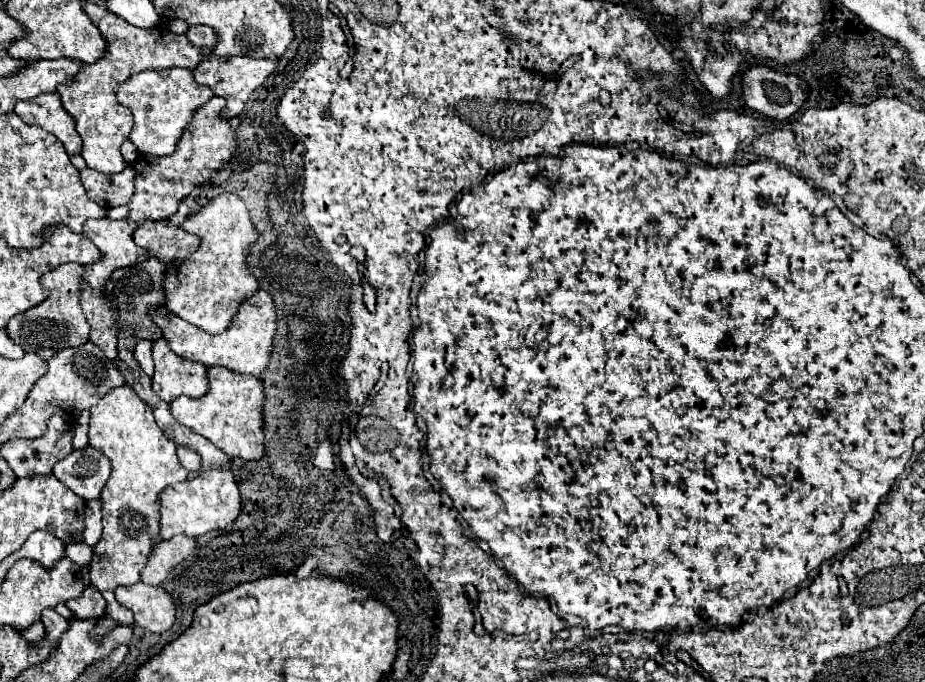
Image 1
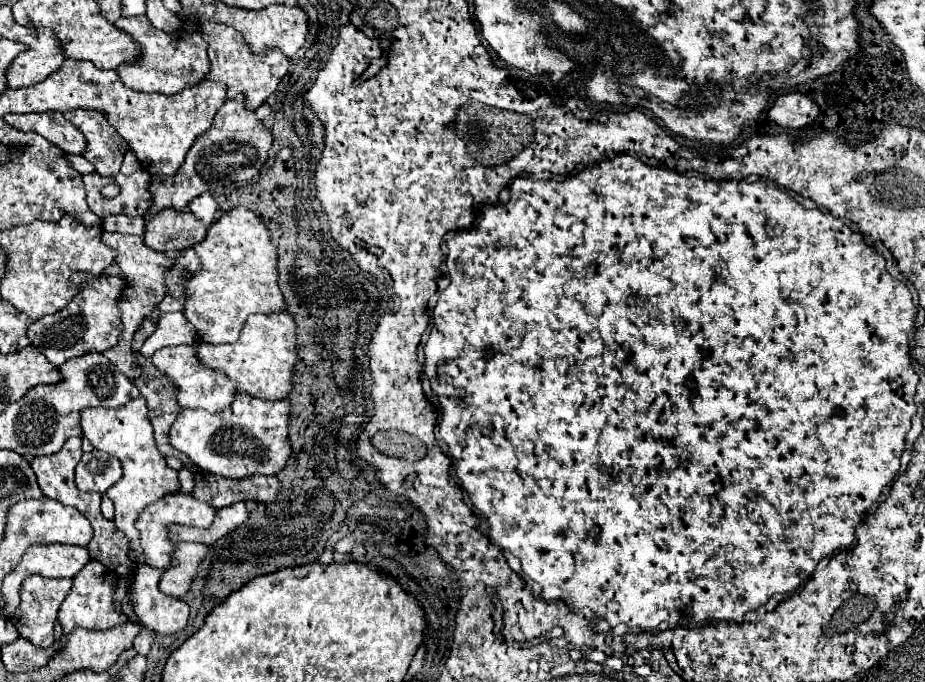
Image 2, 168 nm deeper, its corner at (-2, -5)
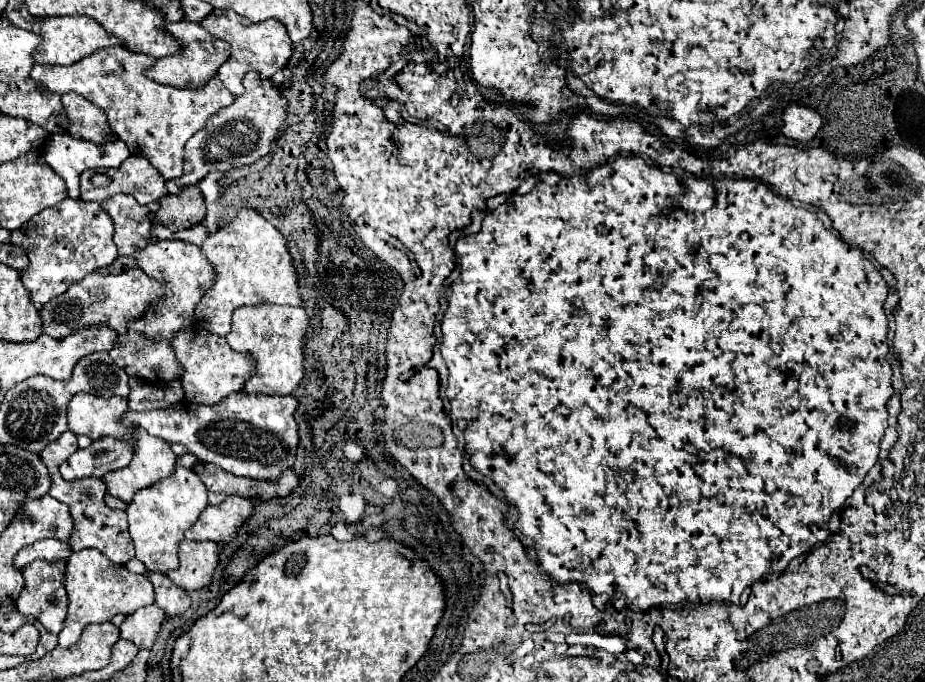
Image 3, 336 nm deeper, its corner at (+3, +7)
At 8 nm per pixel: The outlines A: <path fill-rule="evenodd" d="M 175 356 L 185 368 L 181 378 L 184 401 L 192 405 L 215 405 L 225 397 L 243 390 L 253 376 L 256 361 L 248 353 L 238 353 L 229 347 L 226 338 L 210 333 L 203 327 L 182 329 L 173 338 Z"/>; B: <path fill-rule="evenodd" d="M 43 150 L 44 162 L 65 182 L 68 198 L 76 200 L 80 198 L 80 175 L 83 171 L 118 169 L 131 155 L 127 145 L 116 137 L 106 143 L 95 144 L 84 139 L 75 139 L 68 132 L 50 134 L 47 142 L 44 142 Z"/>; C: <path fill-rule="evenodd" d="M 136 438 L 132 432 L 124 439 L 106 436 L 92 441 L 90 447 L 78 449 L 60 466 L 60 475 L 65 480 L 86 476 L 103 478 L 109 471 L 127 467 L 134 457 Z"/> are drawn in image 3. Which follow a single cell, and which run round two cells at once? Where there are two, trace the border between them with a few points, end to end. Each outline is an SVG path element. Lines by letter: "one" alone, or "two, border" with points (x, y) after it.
A: one
B: one
C: one

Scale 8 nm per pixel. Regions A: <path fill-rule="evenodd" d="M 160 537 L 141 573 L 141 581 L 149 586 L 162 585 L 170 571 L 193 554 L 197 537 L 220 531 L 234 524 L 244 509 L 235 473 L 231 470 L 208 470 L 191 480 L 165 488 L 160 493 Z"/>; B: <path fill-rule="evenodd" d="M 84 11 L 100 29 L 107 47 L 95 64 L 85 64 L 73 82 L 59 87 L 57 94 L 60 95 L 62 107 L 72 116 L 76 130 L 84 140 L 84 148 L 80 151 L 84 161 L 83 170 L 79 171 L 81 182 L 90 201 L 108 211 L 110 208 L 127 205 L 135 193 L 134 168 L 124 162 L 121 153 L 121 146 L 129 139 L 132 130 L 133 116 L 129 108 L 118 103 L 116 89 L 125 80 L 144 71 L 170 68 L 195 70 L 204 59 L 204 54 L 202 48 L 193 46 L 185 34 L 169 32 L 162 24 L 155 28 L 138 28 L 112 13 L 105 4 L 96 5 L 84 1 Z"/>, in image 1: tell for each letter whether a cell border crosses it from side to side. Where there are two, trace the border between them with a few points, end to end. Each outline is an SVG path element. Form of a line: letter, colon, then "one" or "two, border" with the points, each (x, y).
A: two, border (159, 539), (169, 539), (176, 534), (185, 534), (196, 539)
B: two, border (126, 164), (124, 169), (109, 173), (86, 165), (84, 166)

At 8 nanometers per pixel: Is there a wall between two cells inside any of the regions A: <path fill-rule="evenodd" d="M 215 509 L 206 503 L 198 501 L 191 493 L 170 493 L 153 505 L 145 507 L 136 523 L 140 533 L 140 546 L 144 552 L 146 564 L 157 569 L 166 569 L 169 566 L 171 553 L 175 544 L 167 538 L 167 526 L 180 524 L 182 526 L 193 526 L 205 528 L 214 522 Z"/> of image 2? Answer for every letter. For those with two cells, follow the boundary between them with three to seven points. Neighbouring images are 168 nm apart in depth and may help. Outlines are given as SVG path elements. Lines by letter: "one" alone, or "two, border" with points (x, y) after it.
A: one

